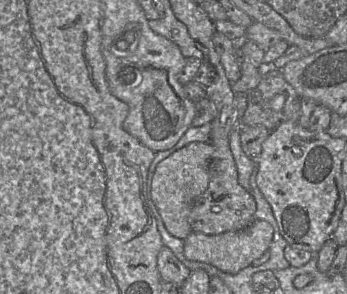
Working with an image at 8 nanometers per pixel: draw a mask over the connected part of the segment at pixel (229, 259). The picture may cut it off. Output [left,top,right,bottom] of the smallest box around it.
[184,219,273,274]

